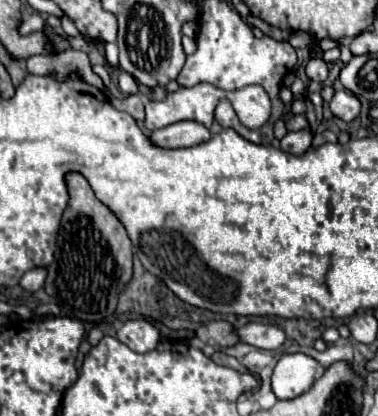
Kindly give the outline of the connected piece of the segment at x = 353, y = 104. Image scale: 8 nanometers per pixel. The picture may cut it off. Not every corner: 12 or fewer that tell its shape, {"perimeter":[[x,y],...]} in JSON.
{"perimeter":[[338,90],[330,102],[332,114],[352,122],[360,114],[360,100]]}

